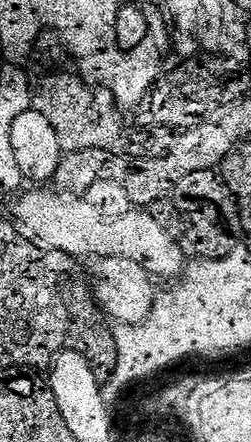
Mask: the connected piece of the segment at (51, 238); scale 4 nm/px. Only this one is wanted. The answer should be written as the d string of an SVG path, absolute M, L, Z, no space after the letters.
M35 194L18 206L18 217L27 228L26 233L35 237L35 240L54 245L54 248L68 249L79 259L130 259L154 279L174 279L183 272L179 248L175 248L174 243L154 224L152 215L146 215L143 211L131 211L122 213L119 217L110 217L100 215L99 210L86 203L81 196L67 200Z

